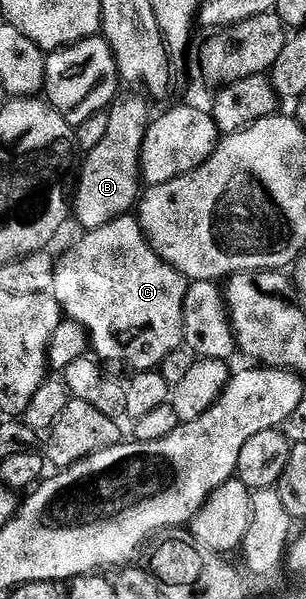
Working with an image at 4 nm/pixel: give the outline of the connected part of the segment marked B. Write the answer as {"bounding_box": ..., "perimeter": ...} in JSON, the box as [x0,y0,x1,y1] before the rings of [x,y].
{"bounding_box":[72,95,152,230],"perimeter":[[[119,95],[111,103],[106,116],[104,138],[94,148],[85,153],[86,161],[82,164],[82,173],[76,176],[78,193],[72,196],[72,216],[78,219],[82,230],[93,230],[112,222],[118,216],[125,216],[135,207],[140,196],[140,161],[142,159],[142,143],[146,137],[146,125],[151,119],[152,112],[146,109],[146,104],[138,96]]]}

